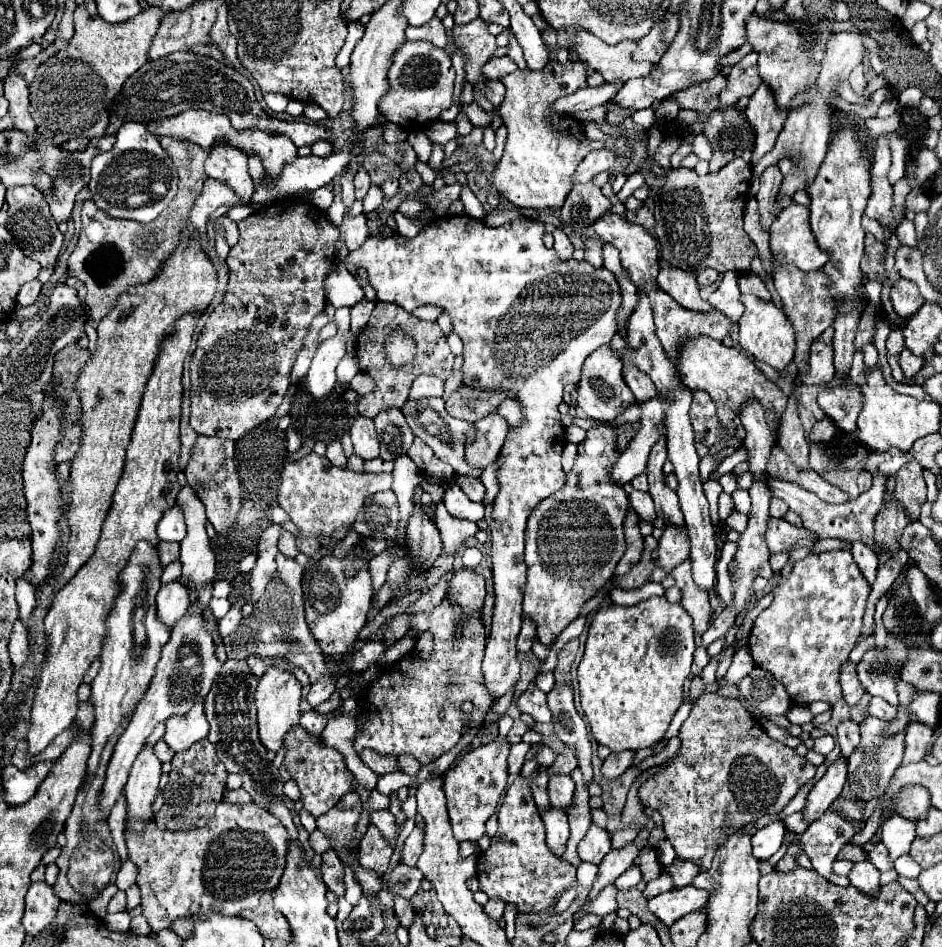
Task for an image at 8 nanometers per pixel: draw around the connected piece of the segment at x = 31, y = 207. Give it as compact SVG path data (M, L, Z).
M21 185L21 187L15 187L15 189L9 189L7 191L7 213L9 213L9 219L5 223L7 231L13 235L13 239L17 241L17 245L23 249L23 253L27 253L27 257L31 259L37 259L41 263L41 271L39 271L39 281L41 283L47 283L51 273L53 273L53 267L57 263L57 255L61 253L63 249L63 241L65 241L65 235L57 229L57 223L49 211L49 205L45 201L45 197L41 195L41 191L33 185Z

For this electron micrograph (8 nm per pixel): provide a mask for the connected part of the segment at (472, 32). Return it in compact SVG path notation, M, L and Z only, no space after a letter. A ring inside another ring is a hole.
M475 19L471 23L453 27L453 43L457 49L461 49L465 53L465 57L467 57L465 75L467 75L467 81L471 85L475 85L475 81L479 81L483 77L483 73L481 73L483 63L487 63L497 49L495 37L487 31L485 21Z

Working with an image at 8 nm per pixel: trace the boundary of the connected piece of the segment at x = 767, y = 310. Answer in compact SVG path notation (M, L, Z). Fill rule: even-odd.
M743 295L741 301L745 305L745 313L739 319L739 345L757 361L763 361L773 369L783 371L795 355L795 331L789 317L779 307L775 307L773 301L763 301L755 295Z

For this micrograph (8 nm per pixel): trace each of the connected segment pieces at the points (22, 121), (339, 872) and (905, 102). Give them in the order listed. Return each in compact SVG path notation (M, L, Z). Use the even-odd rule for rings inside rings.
M9 71L9 75L5 77L5 97L11 103L9 113L15 121L15 127L19 131L25 131L29 135L29 143L33 143L35 121L29 113L29 87L25 79L15 71Z
M327 849L322 854L322 862L320 867L322 879L327 886L335 893L335 897L343 897L345 893L345 883L343 883L343 863L339 859L339 855L335 853L335 849Z
M907 87L901 95L899 95L899 101L903 107L917 107L923 99L923 91L917 89L917 87Z

